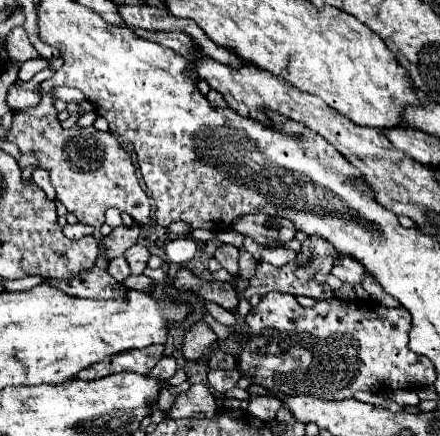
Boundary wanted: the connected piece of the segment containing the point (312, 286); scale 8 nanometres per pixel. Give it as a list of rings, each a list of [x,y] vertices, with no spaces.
[[[309,235],[303,241],[303,249],[297,253],[297,257],[291,263],[287,263],[283,267],[273,267],[269,263],[257,263],[257,273],[255,273],[255,277],[249,279],[249,285],[243,293],[243,297],[251,299],[255,293],[265,295],[269,291],[281,291],[281,293],[291,293],[291,295],[307,295],[317,301],[333,299],[335,291],[327,283],[319,283],[315,279],[315,275],[317,273],[331,275],[331,267],[335,265],[335,259],[339,259],[339,253],[335,251],[335,247],[331,247],[331,243],[327,243],[327,239],[323,239],[319,235]]]

